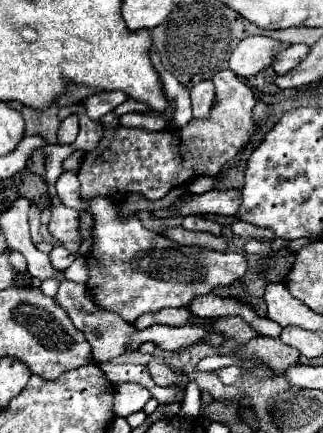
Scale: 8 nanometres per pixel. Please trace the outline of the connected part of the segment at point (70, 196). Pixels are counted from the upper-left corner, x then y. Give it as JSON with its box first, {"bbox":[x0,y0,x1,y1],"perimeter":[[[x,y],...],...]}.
{"bbox":[56,171,86,208],"perimeter":[[[64,171],[56,181],[56,193],[65,206],[74,208],[85,208],[86,200],[80,199],[78,195],[78,177],[74,171]]]}

